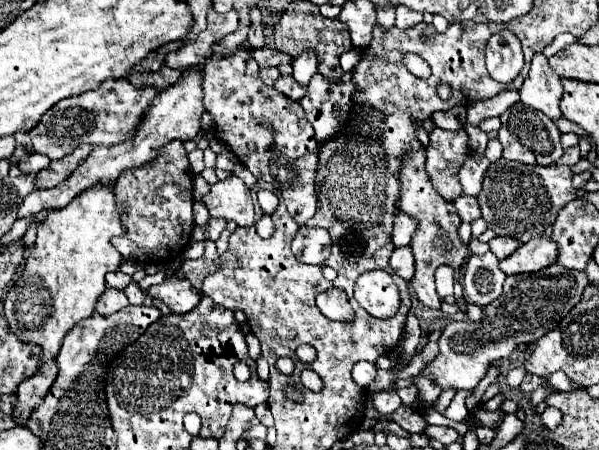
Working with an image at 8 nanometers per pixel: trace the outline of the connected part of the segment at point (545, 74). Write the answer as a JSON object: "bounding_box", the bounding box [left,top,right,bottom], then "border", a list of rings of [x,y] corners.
{"bounding_box":[520,54,562,120],"border":[[[536,54],[530,66],[530,74],[520,88],[520,100],[544,112],[552,120],[560,120],[562,112],[558,102],[562,98],[562,78],[550,68],[548,58],[544,54]]]}

